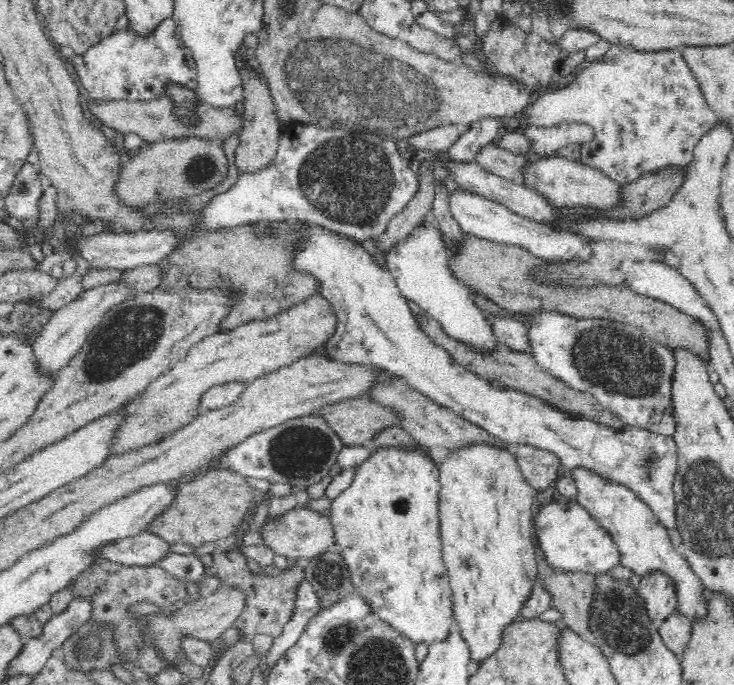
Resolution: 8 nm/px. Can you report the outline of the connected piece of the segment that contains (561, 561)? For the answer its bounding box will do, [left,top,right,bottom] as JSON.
[536,498,622,575]

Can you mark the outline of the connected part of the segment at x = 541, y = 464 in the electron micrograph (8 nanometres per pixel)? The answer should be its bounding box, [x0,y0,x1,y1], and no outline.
[513,444,563,491]

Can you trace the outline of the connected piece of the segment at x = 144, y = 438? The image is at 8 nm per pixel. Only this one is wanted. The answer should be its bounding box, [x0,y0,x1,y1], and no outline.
[107,295,337,455]

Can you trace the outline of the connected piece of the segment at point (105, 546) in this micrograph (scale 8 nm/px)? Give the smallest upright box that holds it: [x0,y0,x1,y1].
[90,531,172,567]

